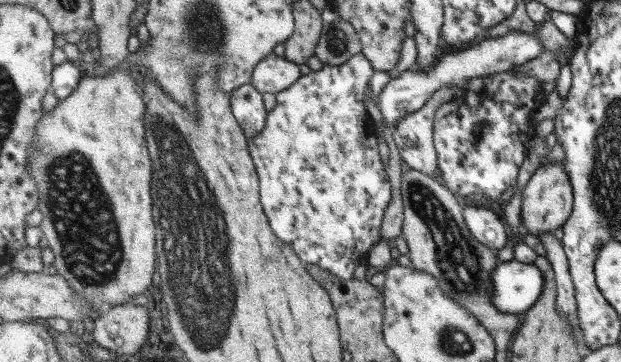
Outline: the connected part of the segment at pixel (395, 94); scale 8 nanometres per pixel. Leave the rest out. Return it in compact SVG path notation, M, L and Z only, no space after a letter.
M512 30L504 36L484 40L472 48L461 51L445 49L445 55L432 69L428 69L428 71L406 70L391 79L390 83L380 92L376 105L384 117L387 127L391 128L393 133L398 120L422 109L426 102L436 95L436 90L454 88L454 86L460 86L464 90L468 89L470 78L484 79L484 76L490 74L512 70L518 65L524 65L524 63L540 57L544 52L542 39L536 31L528 34L520 30Z

